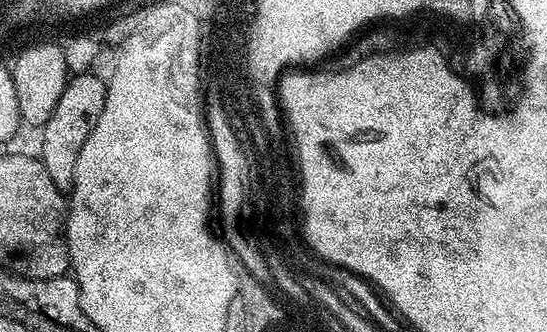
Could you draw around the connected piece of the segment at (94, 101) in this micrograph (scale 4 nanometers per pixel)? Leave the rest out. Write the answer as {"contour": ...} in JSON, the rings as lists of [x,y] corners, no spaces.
{"contour":[[[93,73],[71,74],[66,81],[64,93],[60,93],[60,101],[56,101],[56,109],[52,109],[52,117],[40,128],[42,135],[42,152],[40,158],[44,169],[48,169],[48,177],[56,181],[62,192],[71,190],[76,173],[76,157],[80,157],[80,149],[84,149],[84,141],[88,141],[88,133],[100,121],[100,113],[104,113],[105,83]]]}

